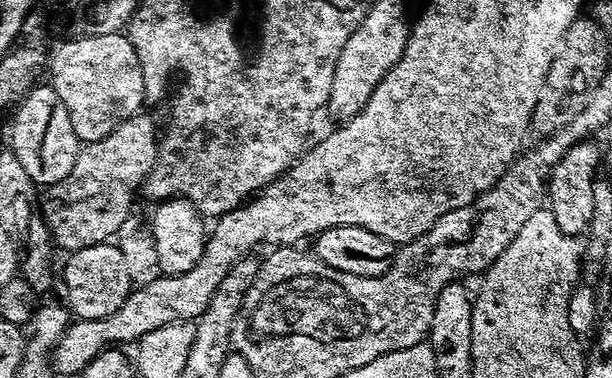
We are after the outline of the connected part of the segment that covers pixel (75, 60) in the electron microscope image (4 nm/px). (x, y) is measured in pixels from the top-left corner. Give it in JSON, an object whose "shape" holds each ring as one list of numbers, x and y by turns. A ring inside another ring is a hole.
{"shape":[[126,33,89,34,72,39,72,42,65,43,50,59,49,85,57,92,61,104,65,104,69,120,73,120,73,132,79,137,80,143,86,144,109,136,123,121,138,115,144,109,145,84,143,70,138,63,139,57]]}

